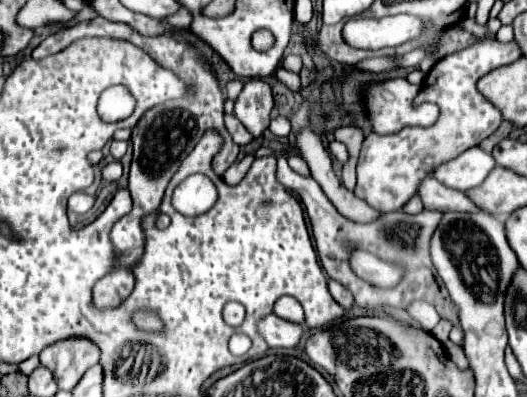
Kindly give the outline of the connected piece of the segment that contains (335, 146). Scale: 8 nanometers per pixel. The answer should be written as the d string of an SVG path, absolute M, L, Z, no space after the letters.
M331 142L329 144L329 150L331 150L331 154L341 162L341 164L347 164L349 162L349 152L347 152L347 148L345 148L345 144L341 144L341 142Z

